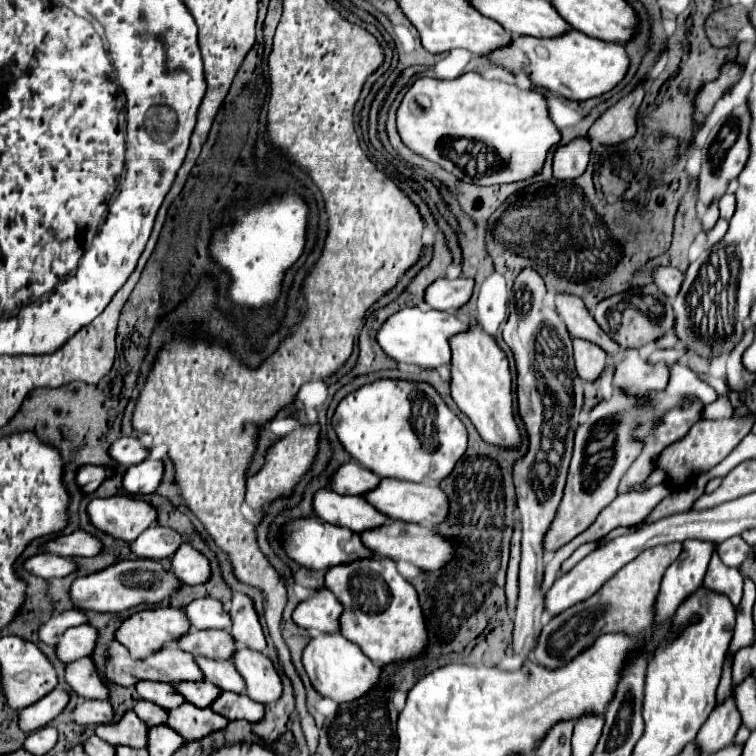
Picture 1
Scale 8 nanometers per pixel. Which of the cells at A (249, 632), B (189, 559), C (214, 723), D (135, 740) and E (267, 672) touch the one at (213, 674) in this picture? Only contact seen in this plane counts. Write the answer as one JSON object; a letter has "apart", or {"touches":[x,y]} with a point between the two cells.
{"A":"apart","B":"apart","C":"apart","D":"apart","E":{"touches":[239,674]}}

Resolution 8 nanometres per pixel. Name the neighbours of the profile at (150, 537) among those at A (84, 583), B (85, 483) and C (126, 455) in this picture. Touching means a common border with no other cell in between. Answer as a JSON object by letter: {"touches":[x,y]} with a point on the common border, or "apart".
{"A":{"touches":[150,559]},"B":"apart","C":"apart"}

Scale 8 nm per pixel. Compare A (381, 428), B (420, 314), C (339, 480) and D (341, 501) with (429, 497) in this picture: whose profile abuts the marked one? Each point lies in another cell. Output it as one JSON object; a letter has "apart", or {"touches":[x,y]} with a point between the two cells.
{"A":{"touches":[409,480]},"B":"apart","C":{"touches":[372,487]},"D":{"touches":[374,508]}}

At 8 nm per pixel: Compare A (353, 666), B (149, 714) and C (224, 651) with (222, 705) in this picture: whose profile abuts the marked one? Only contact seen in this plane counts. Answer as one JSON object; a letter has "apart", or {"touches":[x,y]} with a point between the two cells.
{"A":"apart","B":"apart","C":"apart"}

